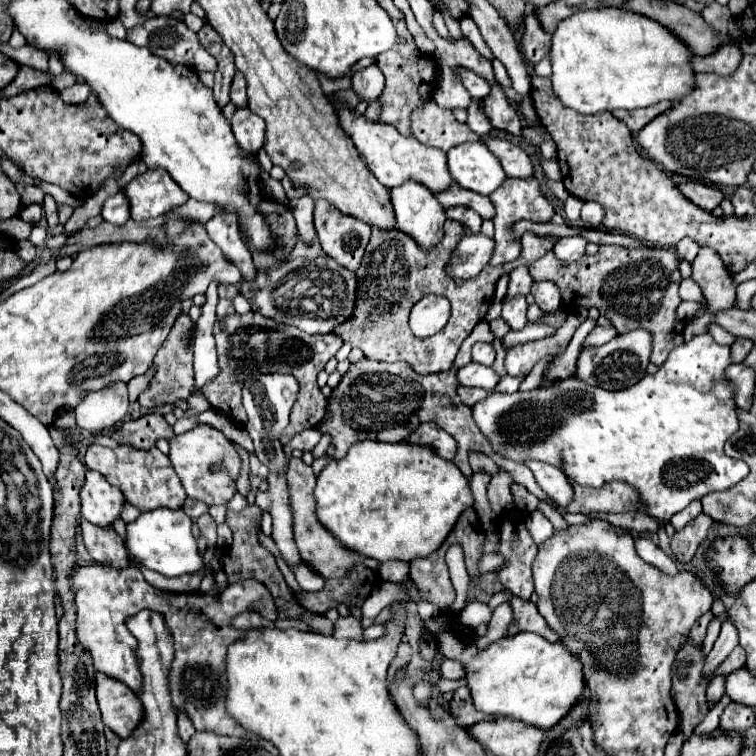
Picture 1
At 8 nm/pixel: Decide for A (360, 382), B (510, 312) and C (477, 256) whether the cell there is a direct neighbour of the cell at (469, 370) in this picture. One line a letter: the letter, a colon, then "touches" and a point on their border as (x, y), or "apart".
A: touches (457, 371)
B: apart
C: apart

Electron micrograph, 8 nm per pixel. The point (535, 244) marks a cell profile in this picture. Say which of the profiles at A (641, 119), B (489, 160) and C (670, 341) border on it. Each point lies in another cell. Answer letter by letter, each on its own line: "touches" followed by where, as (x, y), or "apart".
A: apart
B: apart
C: touches (540, 257)

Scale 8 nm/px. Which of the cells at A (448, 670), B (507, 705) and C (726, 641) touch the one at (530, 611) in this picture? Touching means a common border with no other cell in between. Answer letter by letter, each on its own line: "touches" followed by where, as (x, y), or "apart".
A: apart
B: touches (536, 634)
C: apart

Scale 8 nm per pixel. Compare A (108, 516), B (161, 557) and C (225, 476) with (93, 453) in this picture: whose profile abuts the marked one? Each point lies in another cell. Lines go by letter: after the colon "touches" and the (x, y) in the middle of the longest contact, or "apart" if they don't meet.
A: touches (109, 482)
B: touches (162, 507)
C: touches (177, 475)

